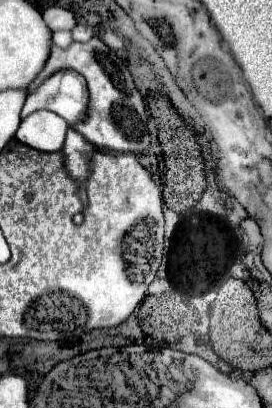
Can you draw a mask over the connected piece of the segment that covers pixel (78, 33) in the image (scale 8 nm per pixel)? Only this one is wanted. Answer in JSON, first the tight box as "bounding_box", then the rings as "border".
{"bounding_box":[71,23,93,41],"border":[[[79,23],[71,29],[71,35],[73,35],[73,41],[89,41],[93,37],[93,29],[89,25]]]}

